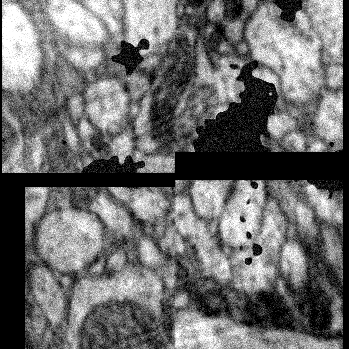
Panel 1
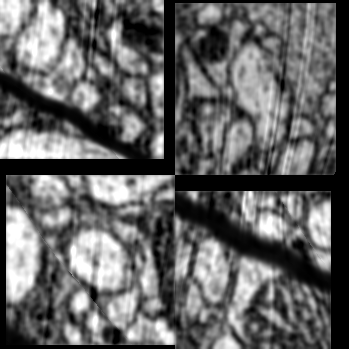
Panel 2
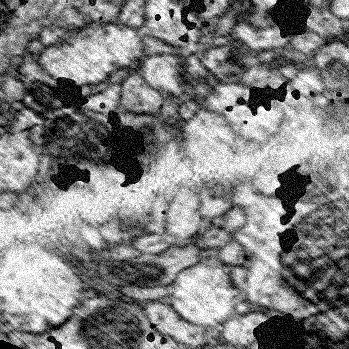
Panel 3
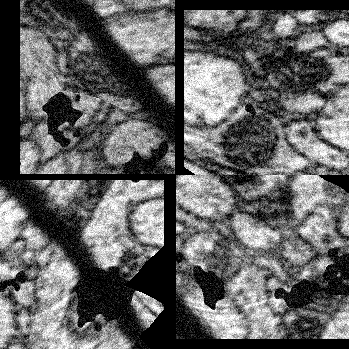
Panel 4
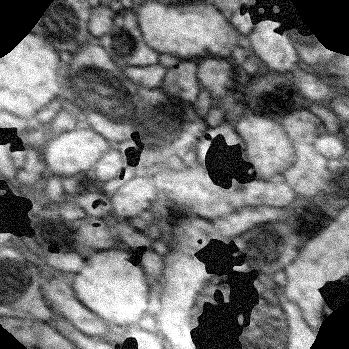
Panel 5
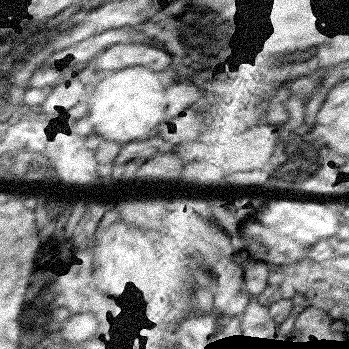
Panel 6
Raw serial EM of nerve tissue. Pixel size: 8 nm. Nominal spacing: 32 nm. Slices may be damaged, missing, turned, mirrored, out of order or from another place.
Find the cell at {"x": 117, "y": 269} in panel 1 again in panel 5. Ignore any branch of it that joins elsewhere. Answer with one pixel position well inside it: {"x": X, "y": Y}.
{"x": 151, "y": 262}

